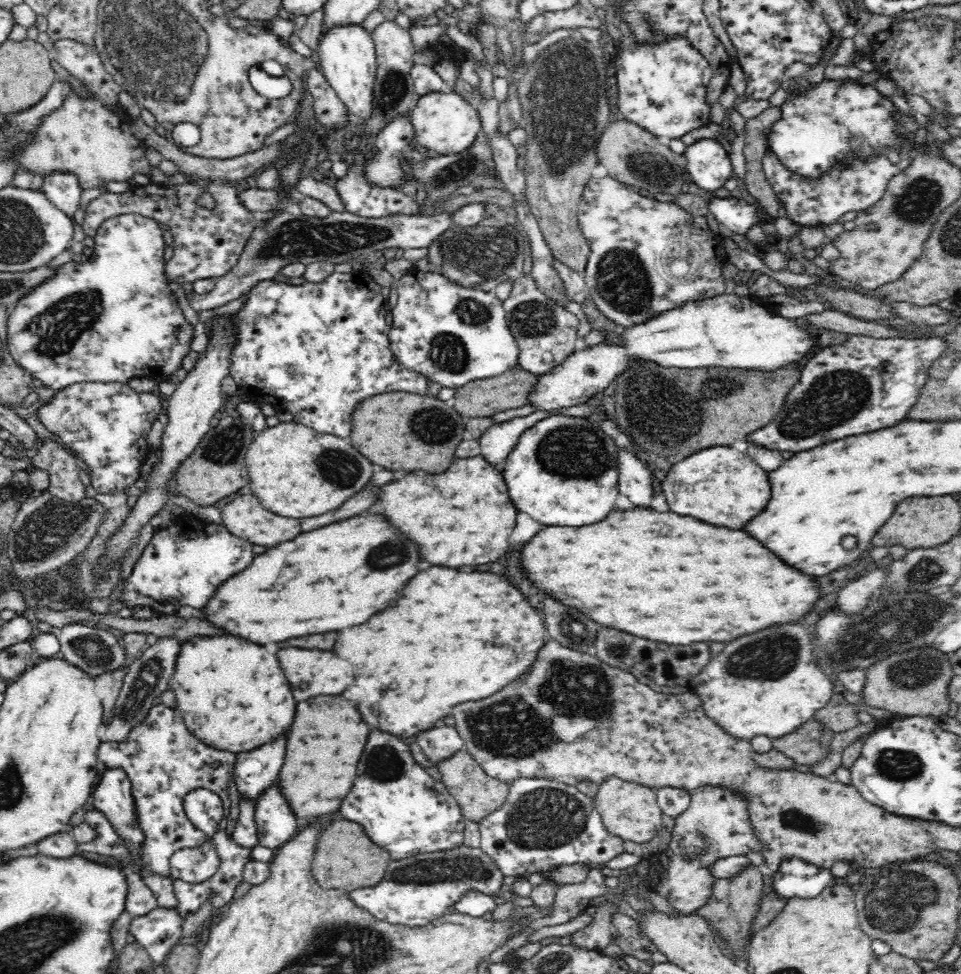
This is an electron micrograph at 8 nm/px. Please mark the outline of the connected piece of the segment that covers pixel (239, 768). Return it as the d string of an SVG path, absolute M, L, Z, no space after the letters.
M286 736L264 744L262 748L237 753L233 778L238 792L244 798L256 798L279 778L286 756Z

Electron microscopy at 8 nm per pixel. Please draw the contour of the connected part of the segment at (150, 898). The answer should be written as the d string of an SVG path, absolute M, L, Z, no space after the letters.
M125 868L124 871L129 885L125 910L137 917L156 909L159 906L157 898L142 877L130 868Z

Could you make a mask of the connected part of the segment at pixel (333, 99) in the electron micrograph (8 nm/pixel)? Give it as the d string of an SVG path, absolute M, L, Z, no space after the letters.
M316 68L306 70L304 84L314 97L314 108L316 109L316 119L321 126L336 128L344 122L348 122L348 112L345 105L340 103L338 95L334 89L326 82L326 77L321 69Z

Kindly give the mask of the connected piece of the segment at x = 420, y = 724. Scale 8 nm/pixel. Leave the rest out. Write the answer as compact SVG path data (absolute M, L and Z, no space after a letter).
M432 566L406 584L398 604L382 610L358 628L342 630L334 652L354 668L354 686L344 696L356 702L368 724L402 739L432 729L440 718L448 716L452 706L488 698L526 674L544 644L546 628L542 614L506 576Z

